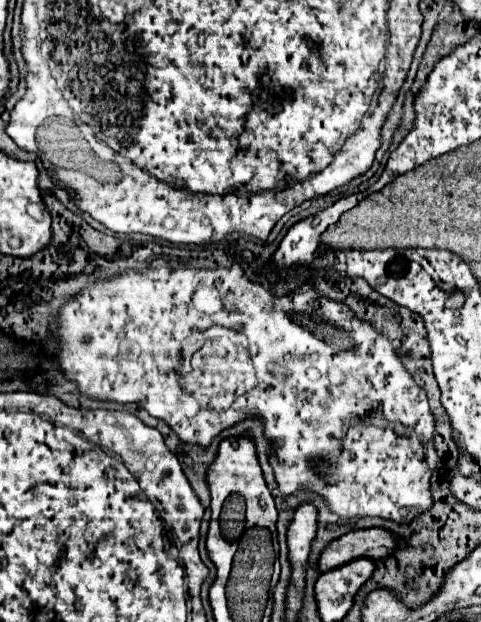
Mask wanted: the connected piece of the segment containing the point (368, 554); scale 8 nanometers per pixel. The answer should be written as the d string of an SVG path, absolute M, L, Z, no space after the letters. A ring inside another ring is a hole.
M369 528L369 530L353 530L331 544L325 546L317 560L319 572L329 572L333 568L339 568L343 564L349 564L359 558L369 560L381 560L395 552L399 540L385 530Z

